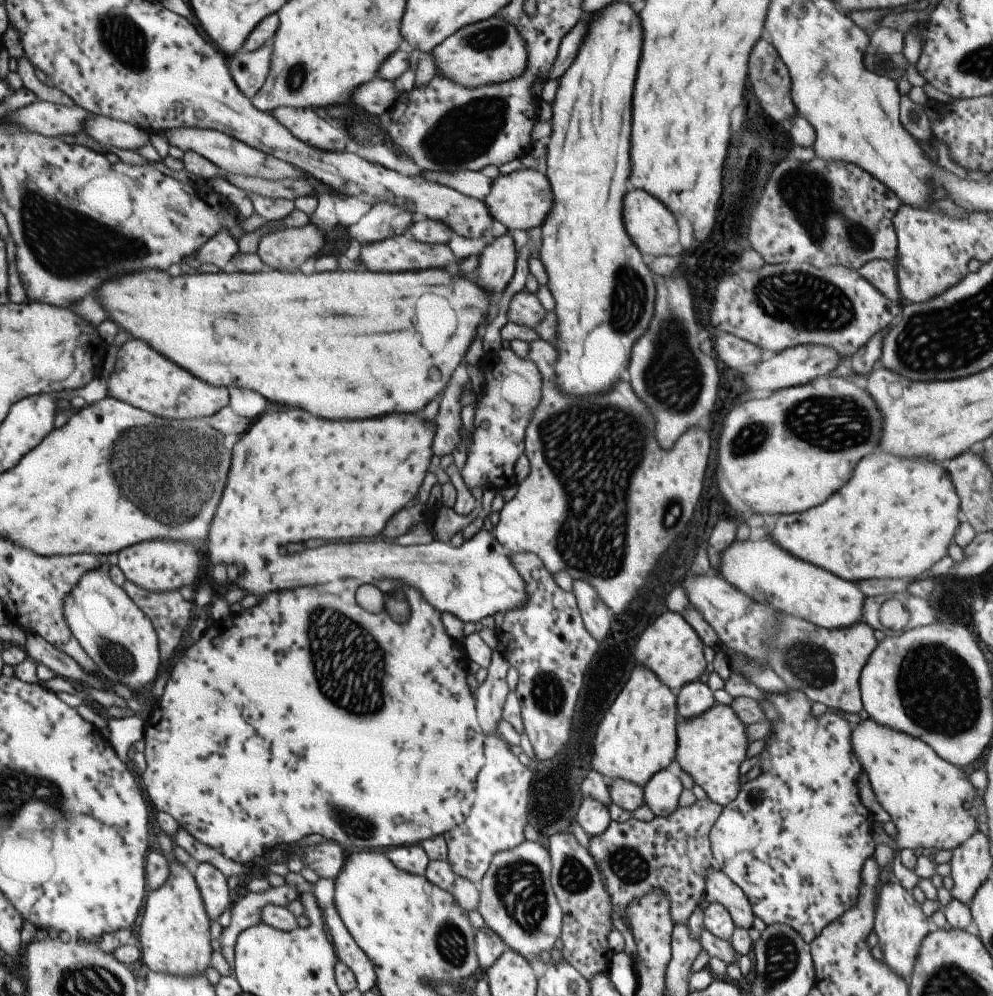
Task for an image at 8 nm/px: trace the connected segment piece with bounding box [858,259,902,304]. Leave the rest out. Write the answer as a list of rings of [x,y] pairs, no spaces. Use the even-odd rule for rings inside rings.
[[[879,259],[870,260],[859,268],[858,273],[861,278],[865,278],[877,292],[881,292],[891,302],[898,304],[902,302],[892,262]]]

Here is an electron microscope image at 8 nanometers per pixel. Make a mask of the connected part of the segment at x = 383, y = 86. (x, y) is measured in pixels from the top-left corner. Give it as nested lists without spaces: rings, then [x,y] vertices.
[[[375,77],[353,90],[349,102],[365,110],[367,114],[378,117],[395,104],[397,97],[397,90],[393,88],[393,81]]]

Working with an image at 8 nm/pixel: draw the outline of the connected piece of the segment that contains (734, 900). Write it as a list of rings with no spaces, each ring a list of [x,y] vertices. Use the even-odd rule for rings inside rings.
[[[718,867],[707,870],[707,874],[705,874],[703,899],[711,903],[719,902],[729,912],[729,916],[737,928],[745,930],[752,926],[755,916],[751,912],[745,894]]]

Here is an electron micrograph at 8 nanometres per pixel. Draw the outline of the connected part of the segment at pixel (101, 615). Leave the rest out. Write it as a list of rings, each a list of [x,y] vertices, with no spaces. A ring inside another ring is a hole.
[[[108,563],[97,570],[81,574],[77,584],[61,598],[61,614],[77,644],[93,660],[97,672],[111,683],[124,684],[133,692],[147,686],[163,668],[158,642],[151,621],[129,600],[122,587],[114,584],[108,574]]]

